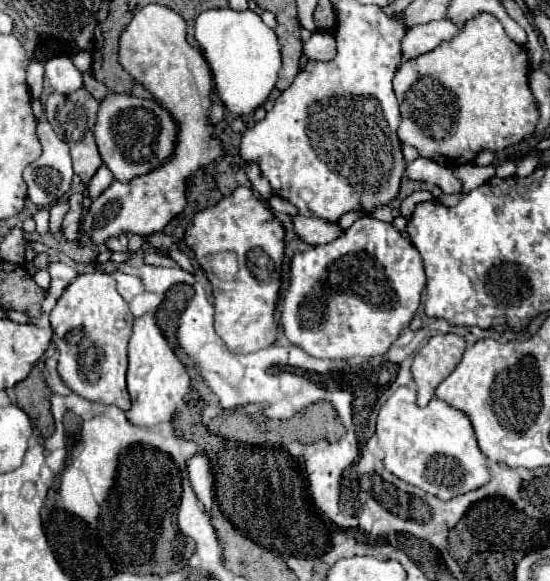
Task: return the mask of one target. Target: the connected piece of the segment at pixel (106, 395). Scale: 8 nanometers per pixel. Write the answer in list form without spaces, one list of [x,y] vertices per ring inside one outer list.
[[[104,271],[78,275],[50,313],[54,343],[58,351],[58,373],[64,385],[90,401],[102,401],[126,411],[130,397],[126,391],[126,345],[132,333],[134,315],[118,295],[116,281]]]

